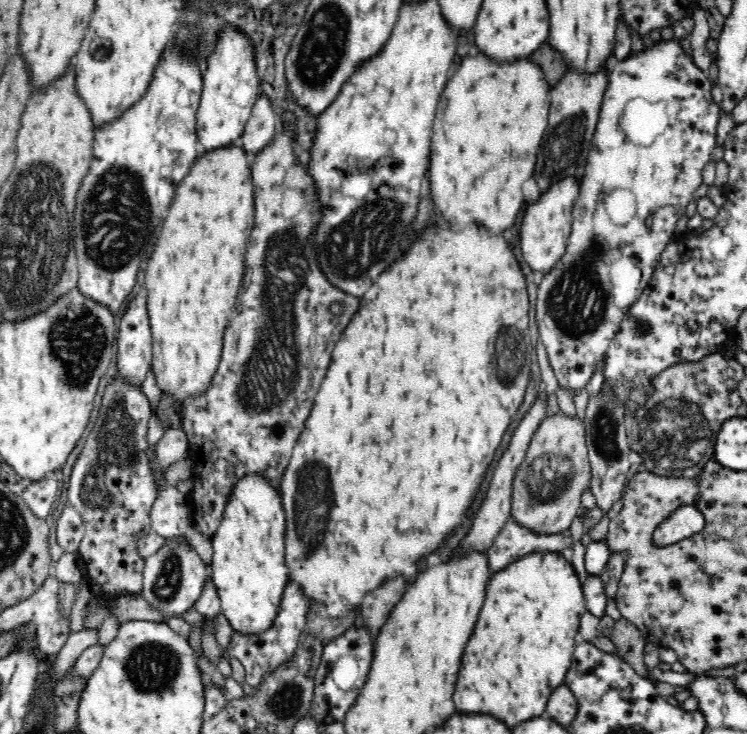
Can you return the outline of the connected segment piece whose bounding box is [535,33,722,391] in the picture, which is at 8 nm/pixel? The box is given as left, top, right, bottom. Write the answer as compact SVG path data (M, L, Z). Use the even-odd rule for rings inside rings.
M665 33L664 37L655 41L652 46L644 47L636 52L632 51L620 62L612 61L608 71L609 80L603 96L598 124L595 128L587 161L584 164L584 174L579 179L579 195L573 206L572 232L568 237L566 252L558 260L558 264L550 272L544 274L542 282L537 288L538 299L536 300L535 322L539 340L545 346L550 367L552 367L559 385L571 388L572 391L586 385L586 382L597 368L598 361L602 356L605 356L613 336L619 331L622 317L626 315L630 306L638 300L638 296L641 296L646 286L648 286L655 269L660 263L661 255L670 242L670 237L675 234L674 225L678 222L678 218L685 214L686 206L692 200L692 194L703 183L702 170L711 161L711 152L718 146L717 130L721 118L720 114L722 113L720 105L712 96L712 83L708 80L708 75L694 63L692 57L686 53L686 49L684 49L680 40L673 39L670 33Z

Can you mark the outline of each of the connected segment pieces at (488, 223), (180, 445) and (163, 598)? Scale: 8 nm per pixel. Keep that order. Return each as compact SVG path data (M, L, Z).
M478 50L478 54L466 56L460 62L441 94L432 132L432 164L428 180L434 202L442 210L444 218L462 226L478 220L478 224L484 224L490 232L502 232L512 226L524 202L522 186L534 172L540 140L548 124L550 92L546 73L540 65L534 64L531 56L506 64L490 60L490 56Z
M181 428L164 430L162 438L155 444L155 458L161 470L188 457L188 437Z
M165 538L163 545L144 561L142 594L152 607L169 615L194 607L196 599L201 595L201 586L210 573L210 567L198 555L189 540Z

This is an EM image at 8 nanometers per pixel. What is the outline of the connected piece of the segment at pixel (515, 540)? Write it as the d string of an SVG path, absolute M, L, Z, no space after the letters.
M508 519L487 548L490 577L493 572L499 571L529 552L547 550L563 553L566 550L572 551L572 546L574 546L574 537L569 530L552 534L538 533L514 519Z

